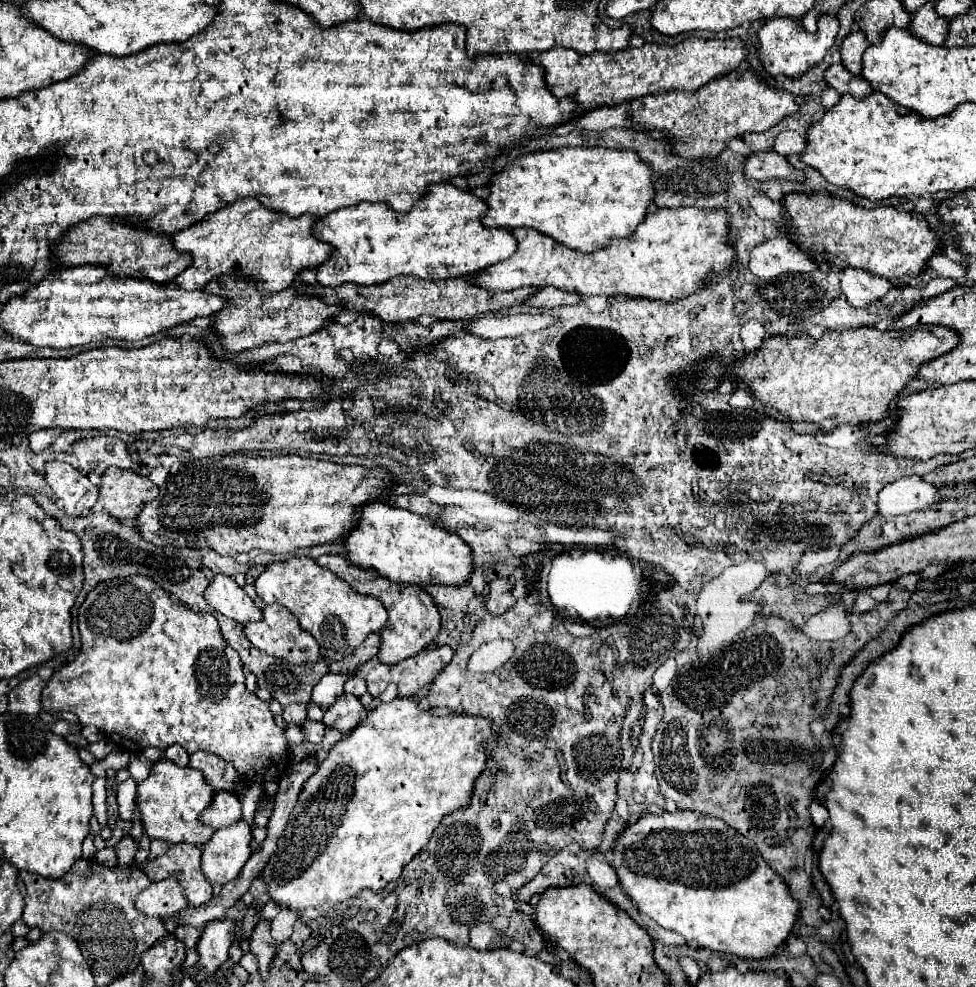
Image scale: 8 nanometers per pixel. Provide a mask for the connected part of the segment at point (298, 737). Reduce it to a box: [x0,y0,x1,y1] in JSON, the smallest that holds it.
[285,724,305,745]

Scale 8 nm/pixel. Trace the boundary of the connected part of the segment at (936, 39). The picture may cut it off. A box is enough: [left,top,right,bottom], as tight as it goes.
[908,3,950,45]

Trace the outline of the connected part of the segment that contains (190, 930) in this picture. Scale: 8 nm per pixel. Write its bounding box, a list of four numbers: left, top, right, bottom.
[174,925,200,949]

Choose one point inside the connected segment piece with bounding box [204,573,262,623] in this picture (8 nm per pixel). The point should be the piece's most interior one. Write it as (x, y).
(223, 595)

